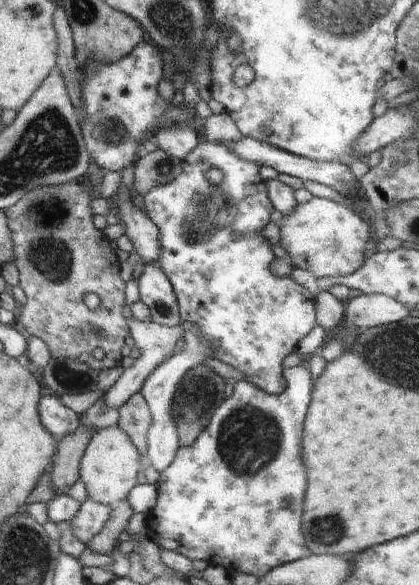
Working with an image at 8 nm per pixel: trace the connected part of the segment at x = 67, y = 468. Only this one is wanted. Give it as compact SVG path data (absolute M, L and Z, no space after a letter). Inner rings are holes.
M80 425L74 433L62 437L56 444L54 462L48 470L56 496L66 495L80 478L81 458L92 434L94 431Z

